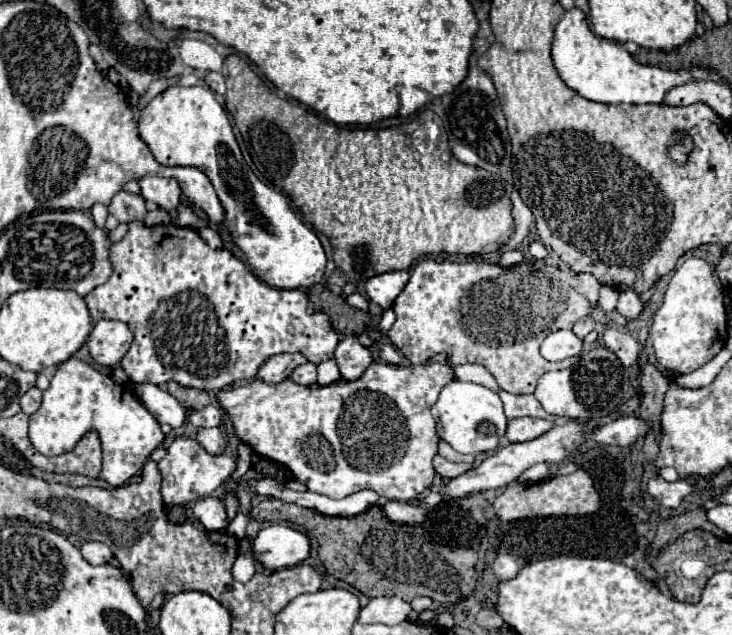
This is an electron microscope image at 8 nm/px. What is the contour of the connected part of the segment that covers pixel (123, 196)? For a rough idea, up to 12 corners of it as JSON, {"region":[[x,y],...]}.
{"region":[[116,193],[108,209],[120,223],[146,219],[144,199]]}

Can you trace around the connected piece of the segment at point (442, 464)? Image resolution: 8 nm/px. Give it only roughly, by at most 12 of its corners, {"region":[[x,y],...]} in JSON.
{"region":[[436,455],[436,473],[454,479],[472,469],[466,463],[452,463]]}

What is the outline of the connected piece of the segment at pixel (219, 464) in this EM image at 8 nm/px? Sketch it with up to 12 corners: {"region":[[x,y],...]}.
{"region":[[178,437],[158,463],[164,505],[210,495],[236,461]]}

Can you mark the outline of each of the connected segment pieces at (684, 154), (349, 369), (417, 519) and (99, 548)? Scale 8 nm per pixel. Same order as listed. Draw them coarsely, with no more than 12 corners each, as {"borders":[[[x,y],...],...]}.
{"borders":[[[684,137],[680,145],[670,149],[670,157],[676,163],[688,161],[692,139]],[[344,337],[336,363],[346,381],[362,377],[374,361],[358,337]],[[386,501],[384,513],[394,523],[416,525],[426,519],[422,505]],[[86,541],[80,547],[92,565],[112,561],[112,551],[104,543]]]}

